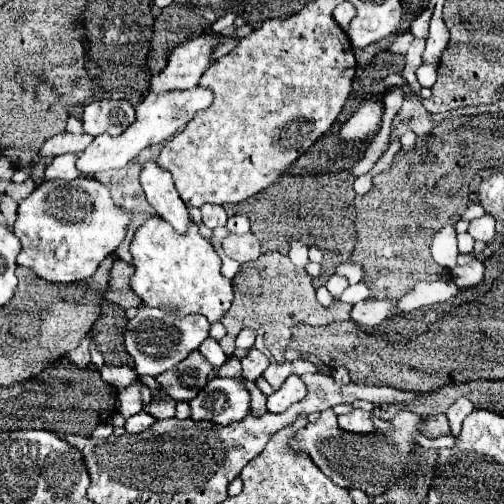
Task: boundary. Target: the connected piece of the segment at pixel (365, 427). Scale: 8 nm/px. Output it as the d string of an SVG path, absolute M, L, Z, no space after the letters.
M360 408L352 410L350 414L338 416L338 424L346 432L356 432L356 434L364 434L364 432L372 432L374 430L372 414L368 410L360 410Z

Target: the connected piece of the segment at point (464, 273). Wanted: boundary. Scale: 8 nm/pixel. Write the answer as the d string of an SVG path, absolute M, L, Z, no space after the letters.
M476 258L466 266L456 266L452 270L452 280L456 282L458 288L468 288L468 286L476 286L484 276L484 264Z

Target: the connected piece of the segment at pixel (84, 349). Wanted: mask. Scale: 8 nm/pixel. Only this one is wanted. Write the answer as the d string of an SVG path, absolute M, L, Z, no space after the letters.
M84 338L80 344L80 348L74 348L72 352L66 354L66 358L78 366L88 366L90 364L90 350L88 350L88 338Z

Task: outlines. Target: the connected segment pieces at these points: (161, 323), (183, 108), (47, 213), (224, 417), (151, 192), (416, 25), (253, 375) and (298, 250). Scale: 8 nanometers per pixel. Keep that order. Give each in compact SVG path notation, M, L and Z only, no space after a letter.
M140 306L138 314L126 326L124 340L126 340L126 352L136 362L136 372L140 376L158 376L174 368L192 350L196 350L208 338L208 334L210 334L210 324L206 316L192 314L192 316L178 318L176 312Z
M192 88L186 92L166 92L166 94L148 94L136 108L136 122L126 128L124 134L110 138L108 134L100 134L94 138L94 142L78 154L76 168L82 174L96 174L102 170L112 170L112 168L122 168L126 166L134 156L138 156L140 150L164 142L170 136L174 136L178 130L182 130L196 112L208 108L212 104L212 94L208 88Z
M82 176L76 180L46 180L44 184L36 186L36 190L18 206L18 218L14 224L14 236L22 242L18 264L32 268L40 278L50 282L70 284L90 278L98 264L120 246L126 236L128 222L128 214L112 202L108 188L98 180Z
M212 378L190 402L194 420L208 420L212 424L232 424L244 420L250 408L248 390L230 378Z
M150 160L150 162L142 164L140 182L142 182L144 194L146 194L148 202L154 206L154 210L166 222L170 222L178 232L184 234L190 224L190 216L188 216L186 204L180 200L180 196L174 188L172 174L166 168L160 168L154 160Z
M426 8L422 11L422 14L414 16L412 24L410 24L410 32L418 38L428 38L428 22L430 22L433 12L432 8Z
M252 348L248 352L248 356L242 360L242 372L244 372L244 378L248 380L256 380L260 378L260 374L266 370L266 366L270 364L268 356L256 348Z
M292 236L292 238L290 238L290 252L288 252L288 256L292 258L294 264L306 266L306 264L308 264L308 246L306 246L300 238Z

